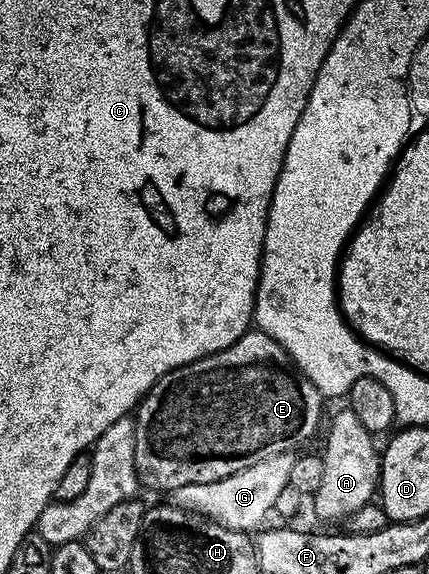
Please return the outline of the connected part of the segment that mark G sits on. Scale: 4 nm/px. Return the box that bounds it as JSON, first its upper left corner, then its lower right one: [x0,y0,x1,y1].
[170,452,296,533]

